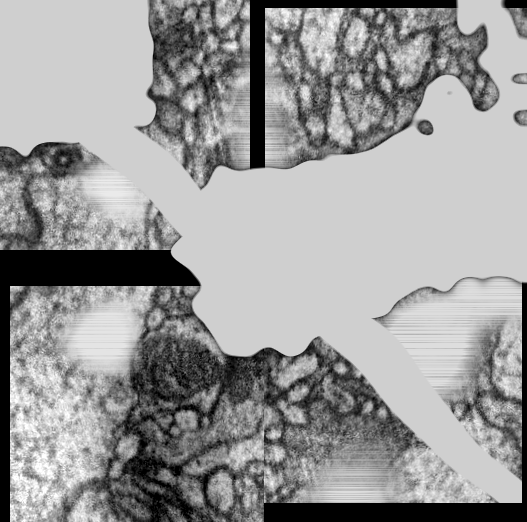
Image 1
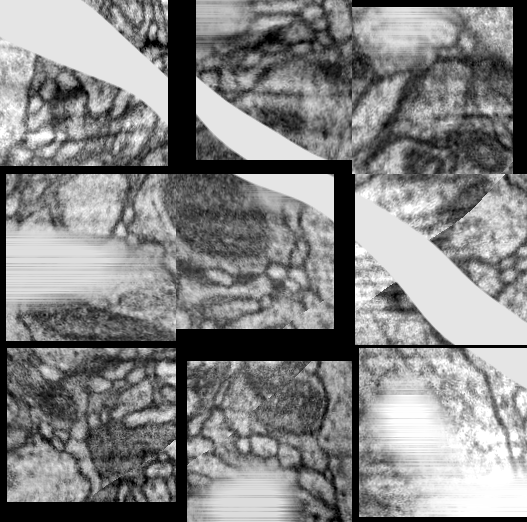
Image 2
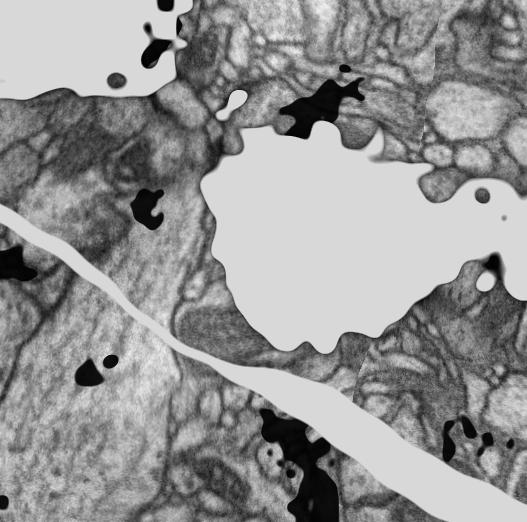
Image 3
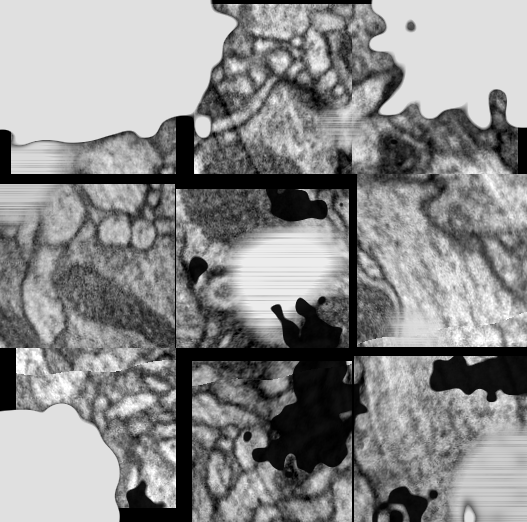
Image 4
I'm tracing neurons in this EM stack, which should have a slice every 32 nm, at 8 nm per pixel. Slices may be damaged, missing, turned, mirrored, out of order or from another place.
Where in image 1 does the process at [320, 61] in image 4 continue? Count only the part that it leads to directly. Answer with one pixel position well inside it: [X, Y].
[226, 8]

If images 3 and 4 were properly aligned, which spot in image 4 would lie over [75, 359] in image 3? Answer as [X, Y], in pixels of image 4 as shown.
[448, 338]

